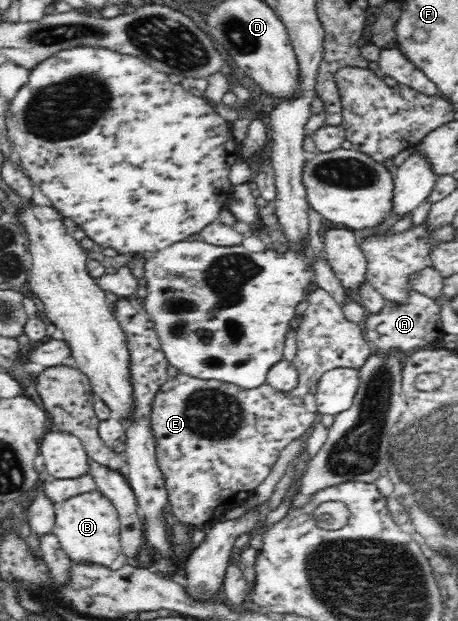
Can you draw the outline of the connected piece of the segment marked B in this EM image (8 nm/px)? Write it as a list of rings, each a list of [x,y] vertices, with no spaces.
[[[98,489],[56,502],[53,532],[71,560],[84,560],[110,567],[114,559],[123,553],[117,509]]]

